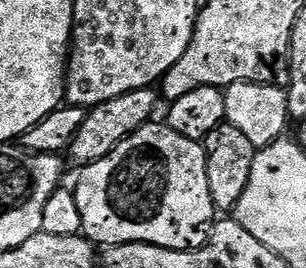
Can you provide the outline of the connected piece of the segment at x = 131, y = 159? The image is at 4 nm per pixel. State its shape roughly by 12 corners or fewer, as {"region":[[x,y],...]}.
{"region":[[151,122],[77,175],[95,246],[212,235],[206,149]]}

